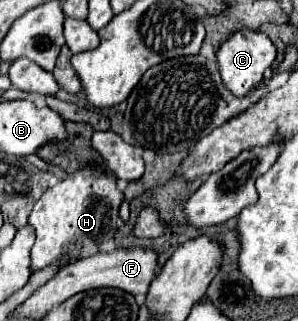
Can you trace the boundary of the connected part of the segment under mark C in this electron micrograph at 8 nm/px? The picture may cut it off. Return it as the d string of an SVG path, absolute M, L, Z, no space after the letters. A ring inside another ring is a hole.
M241 28L233 32L225 42L221 42L217 50L217 64L219 64L219 74L225 82L225 86L235 94L235 96L245 96L257 82L261 82L263 72L273 66L277 58L277 50L273 42L263 34L263 32L253 32L249 28Z

